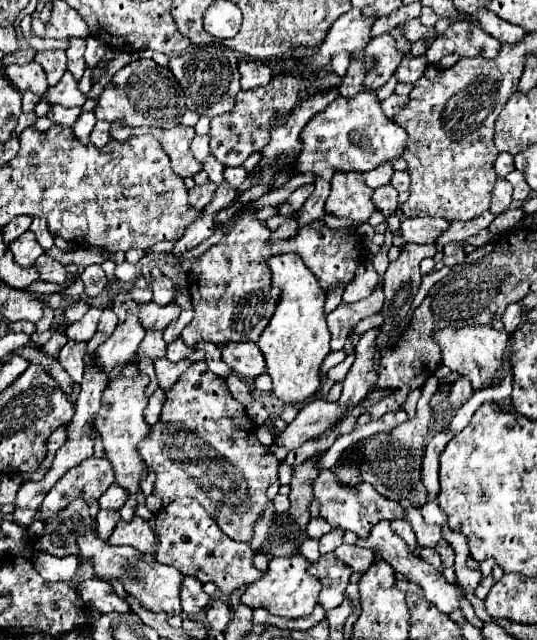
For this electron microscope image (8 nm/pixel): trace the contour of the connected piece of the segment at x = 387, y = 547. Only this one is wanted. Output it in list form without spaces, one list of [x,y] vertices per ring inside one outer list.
[[[381,520],[379,524],[375,524],[375,526],[371,528],[371,534],[369,534],[367,538],[357,540],[357,546],[371,548],[381,560],[385,560],[387,564],[391,564],[391,566],[393,566],[397,572],[401,572],[409,582],[421,586],[423,592],[425,592],[425,598],[427,598],[431,604],[435,604],[441,612],[453,614],[455,610],[461,610],[461,600],[465,598],[465,588],[463,588],[461,584],[453,584],[453,582],[445,580],[445,576],[443,576],[435,566],[431,566],[431,564],[425,562],[423,558],[415,556],[415,554],[409,550],[409,546],[403,542],[403,538],[401,538],[399,534],[395,534],[395,532],[389,528],[389,524],[391,524],[391,522],[385,522],[385,520]]]

